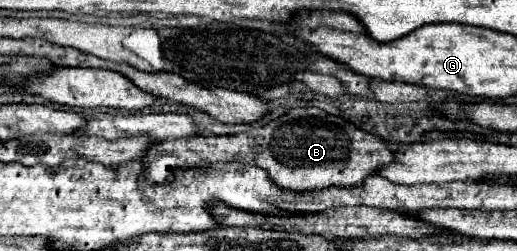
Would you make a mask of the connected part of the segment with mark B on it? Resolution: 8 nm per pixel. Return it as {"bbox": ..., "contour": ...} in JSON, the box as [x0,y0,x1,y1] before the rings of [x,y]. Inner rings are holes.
{"bbox":[143,107,395,191],"contour":[[[317,107],[291,109],[267,123],[267,131],[191,137],[187,141],[159,141],[143,157],[149,181],[167,181],[175,169],[209,167],[213,163],[229,163],[233,157],[243,157],[245,163],[267,169],[271,181],[283,189],[313,191],[335,187],[359,187],[369,175],[377,175],[383,165],[395,161],[395,151],[389,141],[365,133],[353,123],[335,117]]]}

